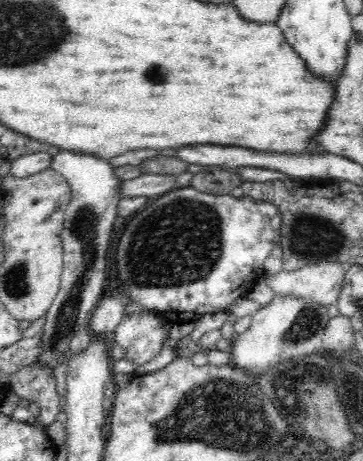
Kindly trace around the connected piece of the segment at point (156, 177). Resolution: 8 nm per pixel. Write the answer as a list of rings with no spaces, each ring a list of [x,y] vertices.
[[[142,174],[134,180],[125,181],[122,184],[121,198],[145,195],[151,198],[165,195],[174,189],[178,189],[175,176],[164,174]]]

